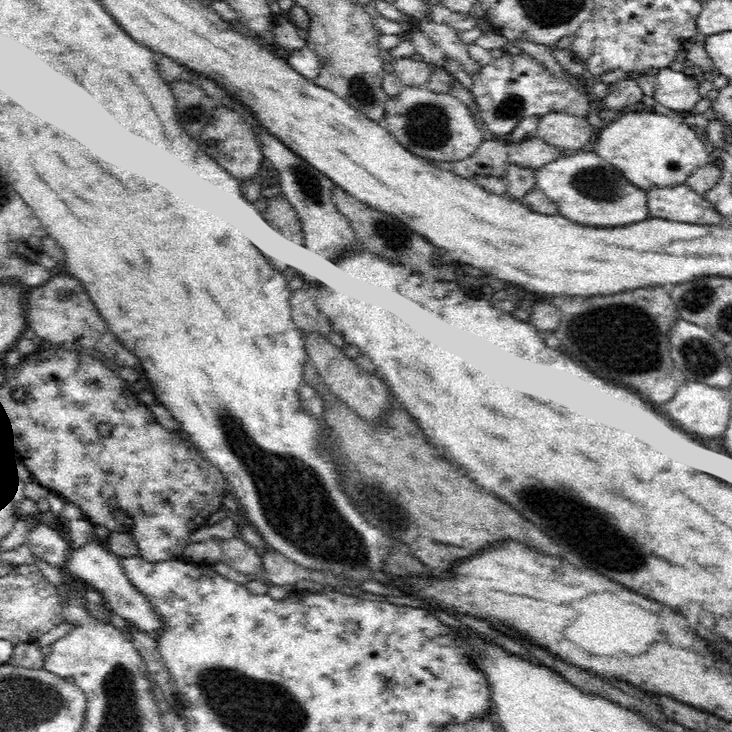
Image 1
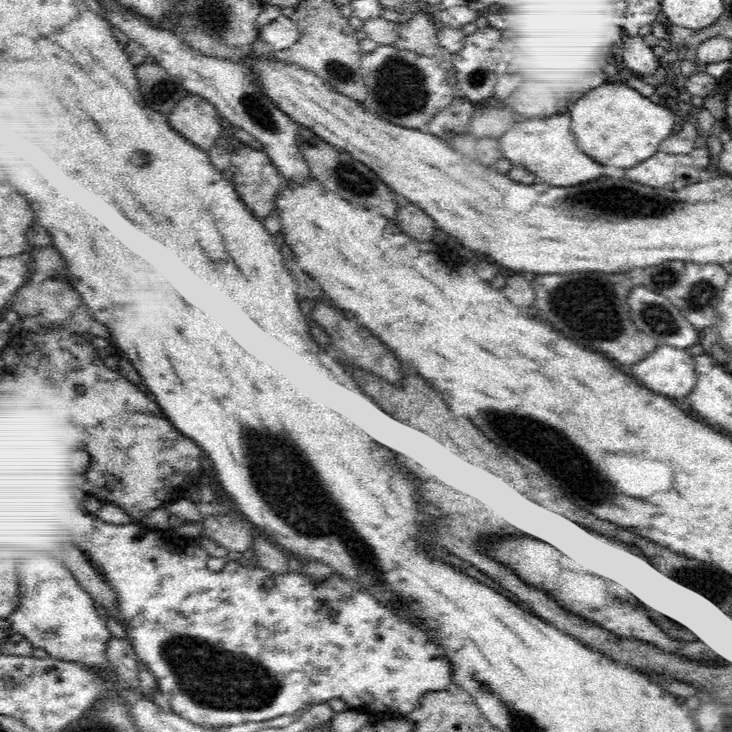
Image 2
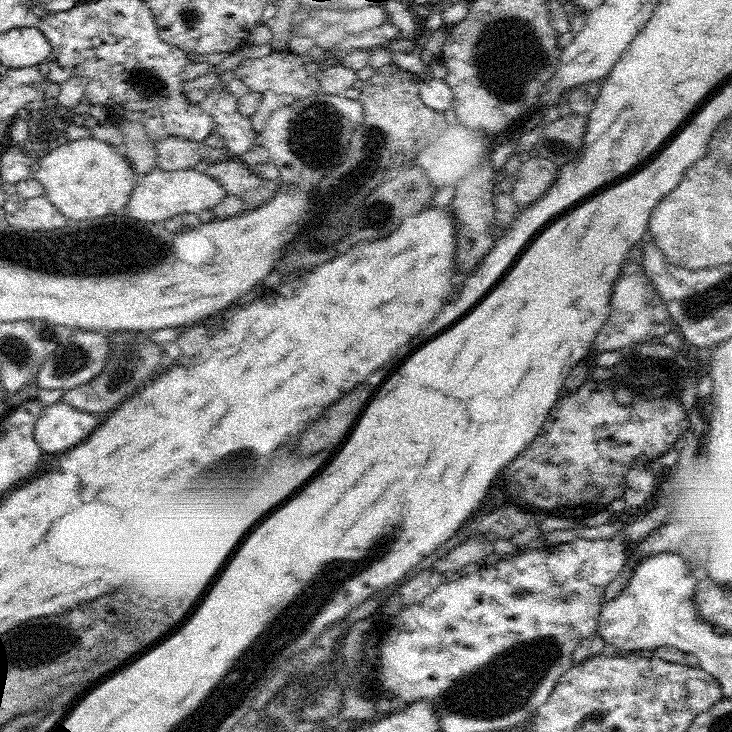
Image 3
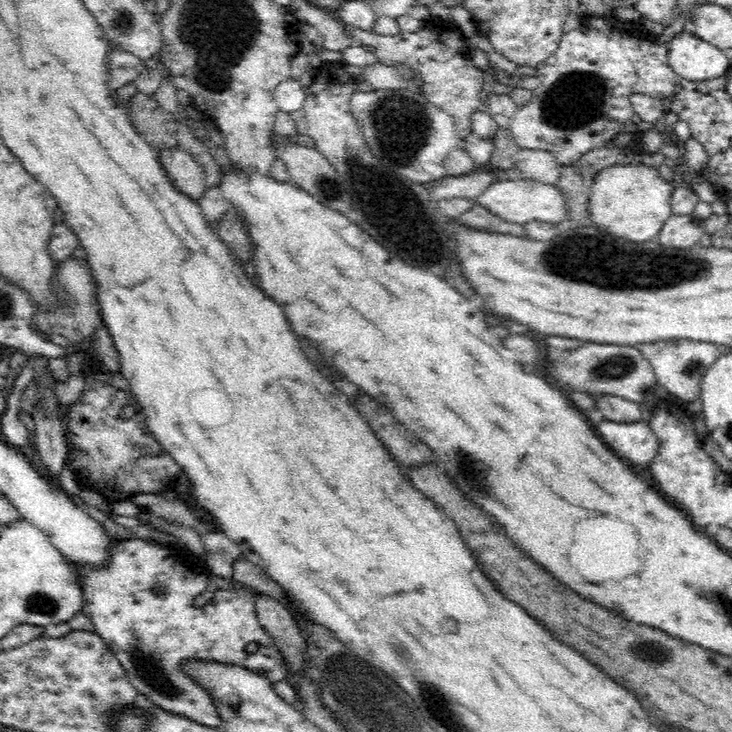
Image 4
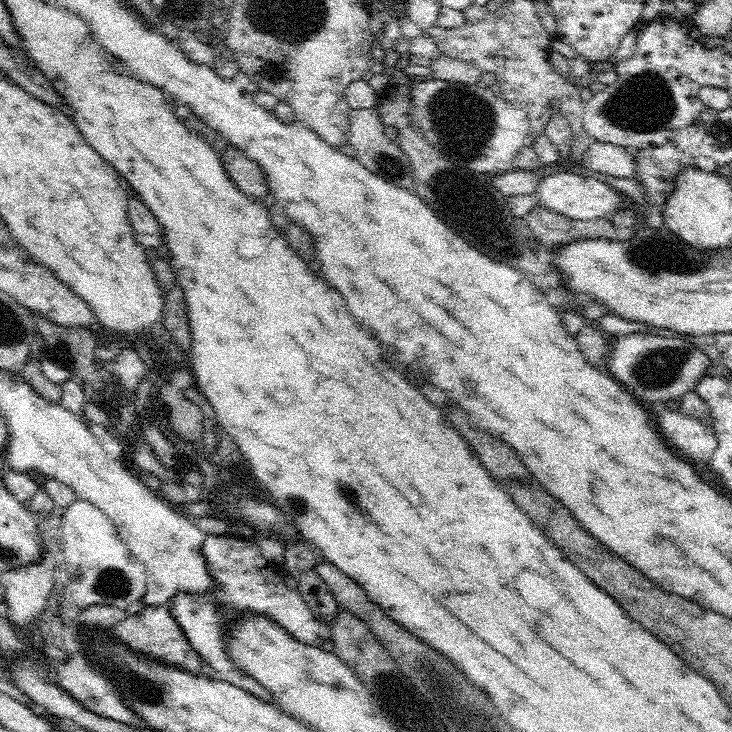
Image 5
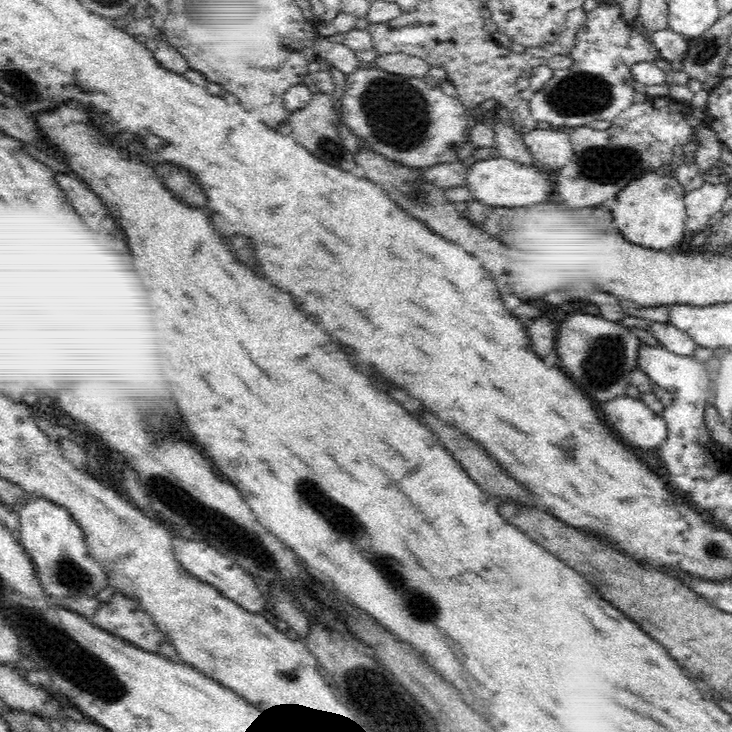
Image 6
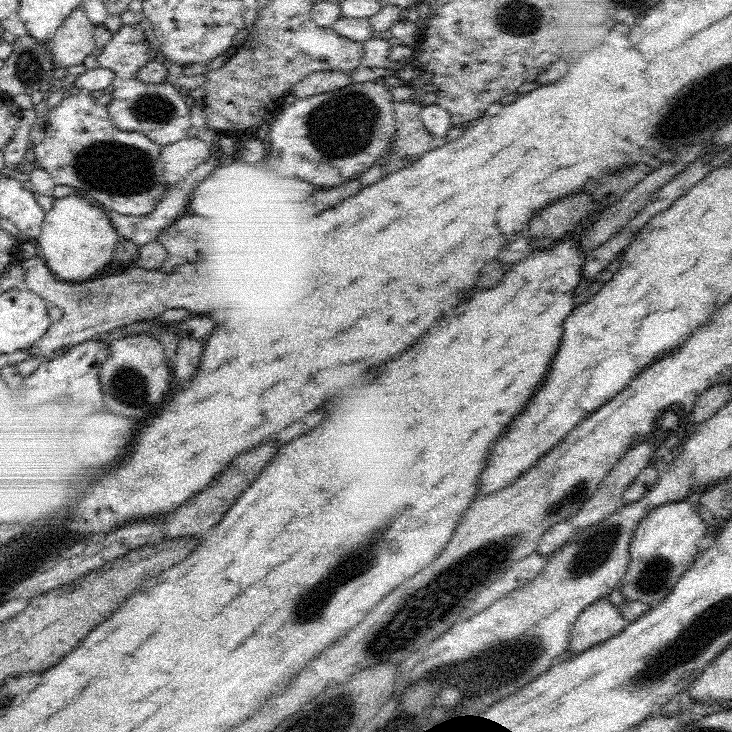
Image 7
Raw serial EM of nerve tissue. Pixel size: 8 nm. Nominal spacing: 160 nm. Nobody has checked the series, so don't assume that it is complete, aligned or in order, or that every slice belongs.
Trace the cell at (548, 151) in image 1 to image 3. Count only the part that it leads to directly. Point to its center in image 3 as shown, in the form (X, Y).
(233, 176)

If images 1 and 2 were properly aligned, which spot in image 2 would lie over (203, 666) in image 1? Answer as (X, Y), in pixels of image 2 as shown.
(182, 643)

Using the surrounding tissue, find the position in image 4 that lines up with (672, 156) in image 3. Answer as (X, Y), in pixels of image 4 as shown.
(30, 150)

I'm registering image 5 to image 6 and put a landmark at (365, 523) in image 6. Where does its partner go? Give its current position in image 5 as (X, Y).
(404, 530)

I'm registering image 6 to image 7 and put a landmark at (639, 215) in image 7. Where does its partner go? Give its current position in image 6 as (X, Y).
(88, 198)

